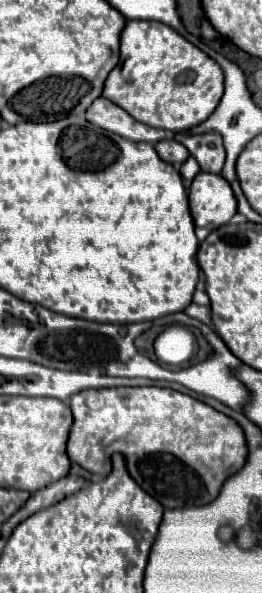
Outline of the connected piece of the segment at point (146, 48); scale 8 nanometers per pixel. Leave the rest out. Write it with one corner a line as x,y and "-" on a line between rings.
142,20
126,22
120,34
120,62
106,78
102,92
104,98
122,106
134,120
172,132
186,132
192,126
204,122
218,106
222,94
224,94
222,68
208,54
198,50
170,26
164,26
162,22
142,22

